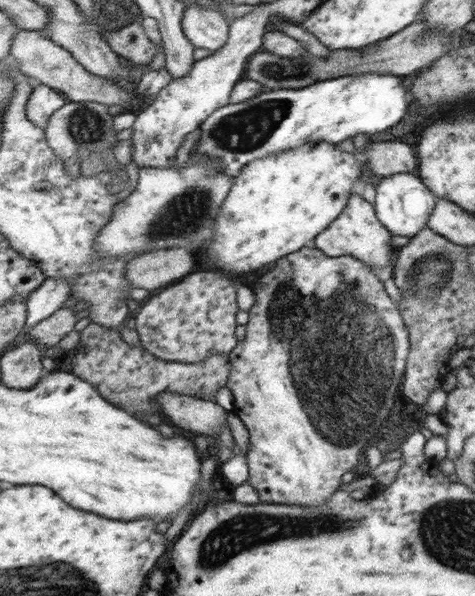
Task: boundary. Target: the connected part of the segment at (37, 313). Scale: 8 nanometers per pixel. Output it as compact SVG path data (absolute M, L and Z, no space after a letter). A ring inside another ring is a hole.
M47 278L47 280L32 292L27 298L28 317L23 334L38 325L40 321L54 316L59 309L66 305L66 301L73 296L73 285L68 280Z

